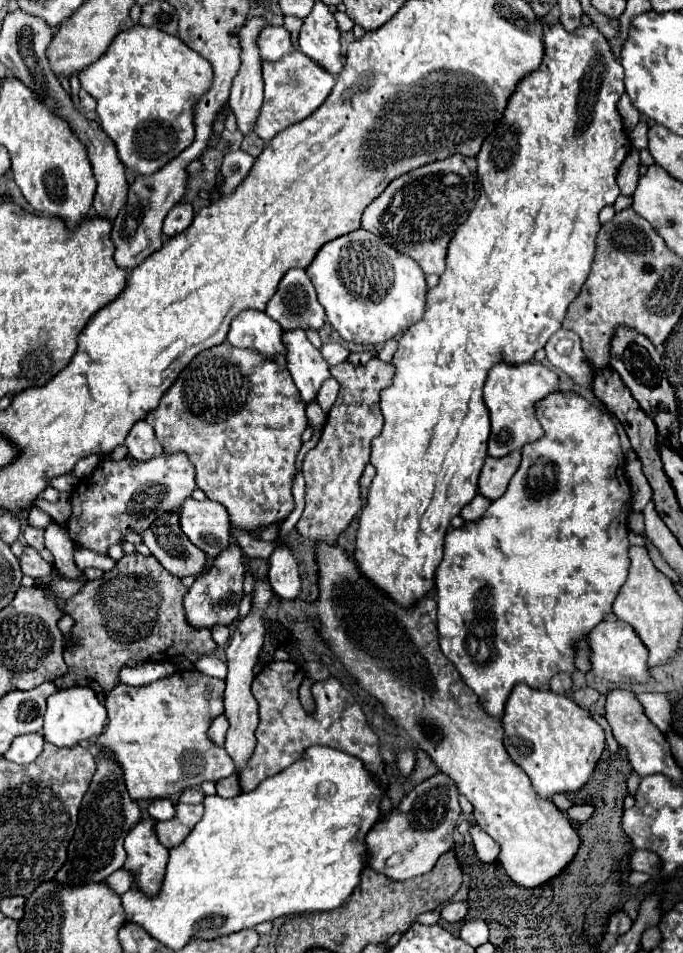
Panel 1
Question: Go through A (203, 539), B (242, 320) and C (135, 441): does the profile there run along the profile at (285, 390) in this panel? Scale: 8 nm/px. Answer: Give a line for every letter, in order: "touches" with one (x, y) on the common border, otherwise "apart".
A: touches (224, 507)
B: touches (249, 348)
C: touches (154, 435)

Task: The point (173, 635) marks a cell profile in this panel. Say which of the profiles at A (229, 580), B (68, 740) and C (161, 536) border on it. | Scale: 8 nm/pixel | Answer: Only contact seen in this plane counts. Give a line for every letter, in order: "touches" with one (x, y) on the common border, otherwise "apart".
A: touches (186, 618)
B: touches (68, 687)
C: touches (165, 567)

